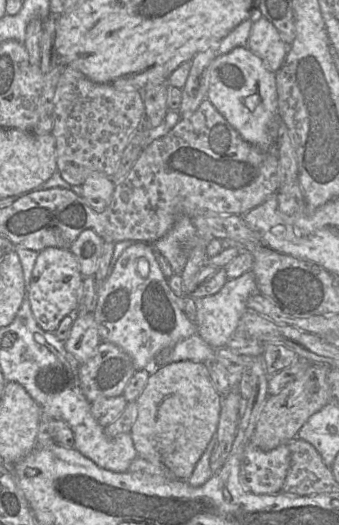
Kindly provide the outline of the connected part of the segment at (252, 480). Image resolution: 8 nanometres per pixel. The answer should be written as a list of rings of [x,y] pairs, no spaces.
[[[250,442],[243,454],[240,481],[253,494],[281,492],[290,464],[288,444],[263,451]]]

